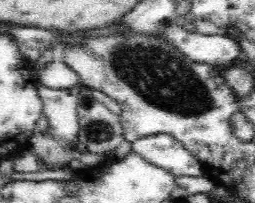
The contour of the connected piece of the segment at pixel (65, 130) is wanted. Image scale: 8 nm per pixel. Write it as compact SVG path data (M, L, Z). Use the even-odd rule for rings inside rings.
M36 81L38 94L44 105L42 115L48 117L47 134L52 138L64 139L74 146L79 133L77 108L83 87L74 85L64 90L50 90Z

